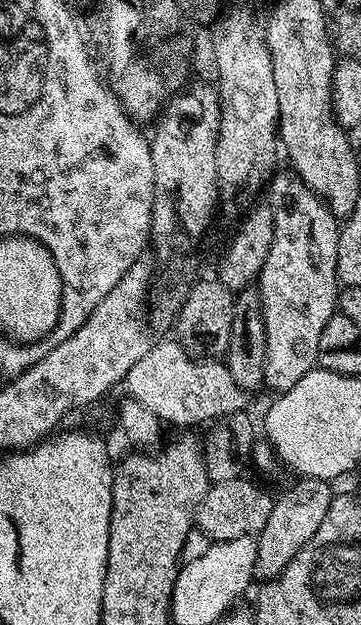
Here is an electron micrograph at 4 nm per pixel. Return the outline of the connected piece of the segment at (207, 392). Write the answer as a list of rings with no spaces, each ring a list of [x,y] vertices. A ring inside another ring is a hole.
[[[157,340],[130,367],[124,377],[122,389],[133,401],[142,403],[158,415],[161,422],[172,425],[200,425],[203,421],[215,422],[221,417],[231,417],[239,414],[240,409],[248,405],[249,394],[234,379],[230,379],[230,371],[220,359],[197,359],[186,352],[179,340]]]

